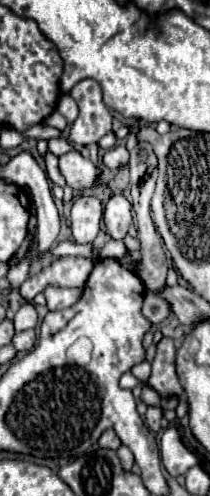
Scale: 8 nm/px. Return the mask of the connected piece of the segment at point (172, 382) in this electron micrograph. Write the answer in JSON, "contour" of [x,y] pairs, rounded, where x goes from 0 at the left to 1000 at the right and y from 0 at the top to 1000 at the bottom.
{"contour":[[[771,679],[771,688],[752,692],[743,724],[724,728],[724,756],[695,768],[695,776],[733,784],[762,800],[857,800],[876,792],[829,744],[829,720],[838,720],[829,688]]]}

